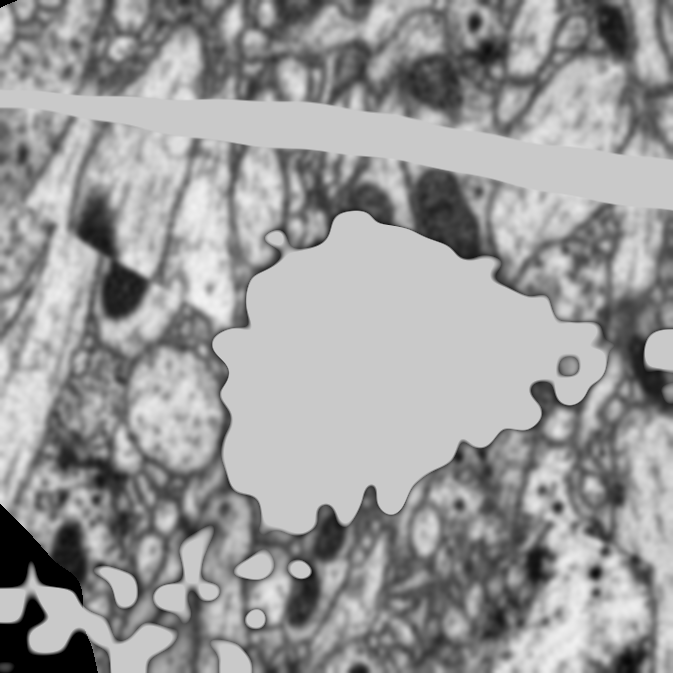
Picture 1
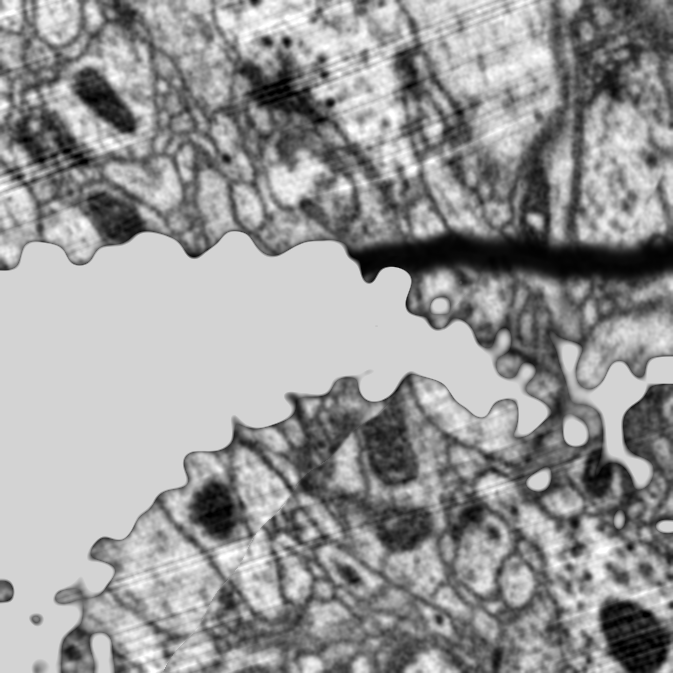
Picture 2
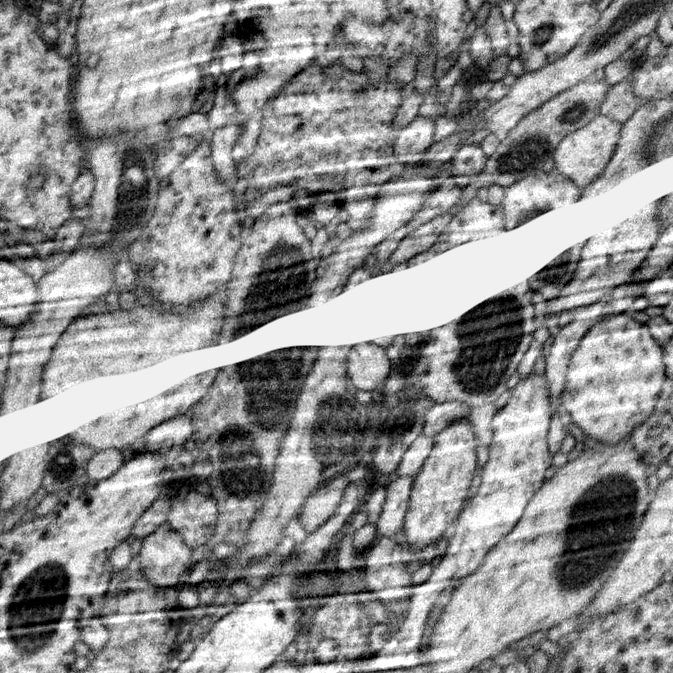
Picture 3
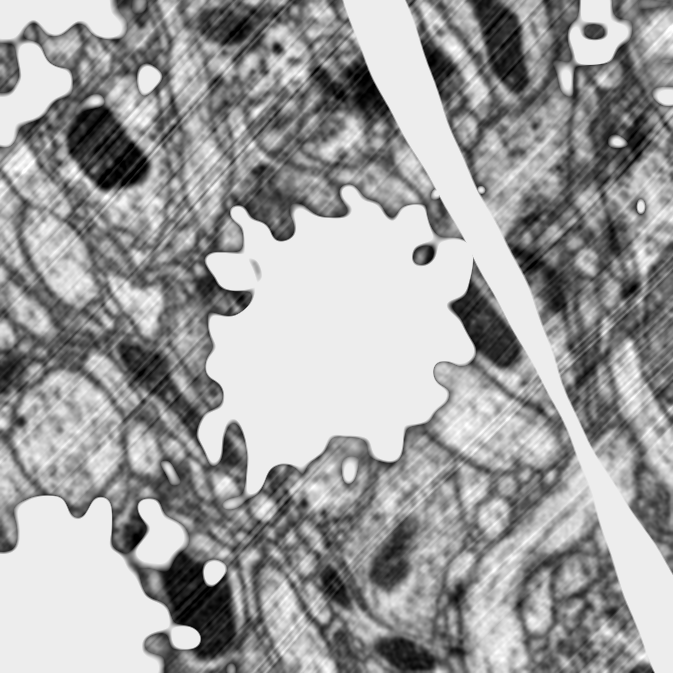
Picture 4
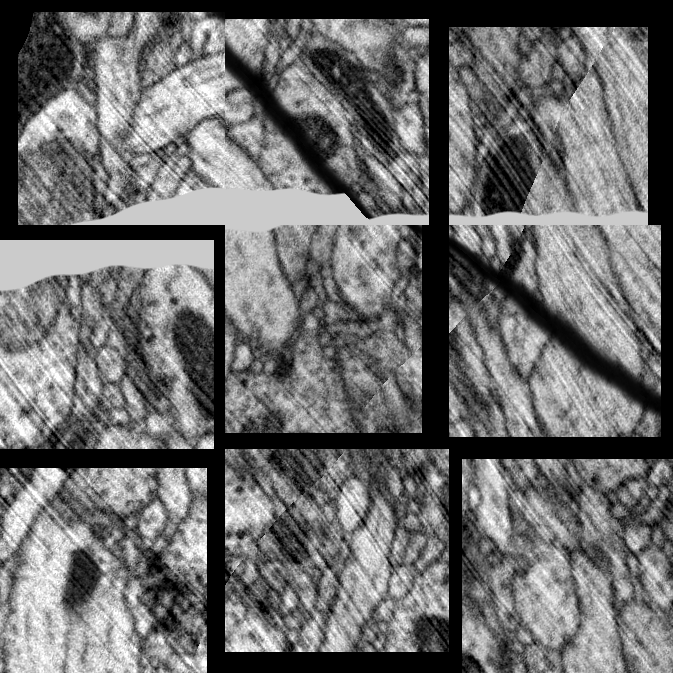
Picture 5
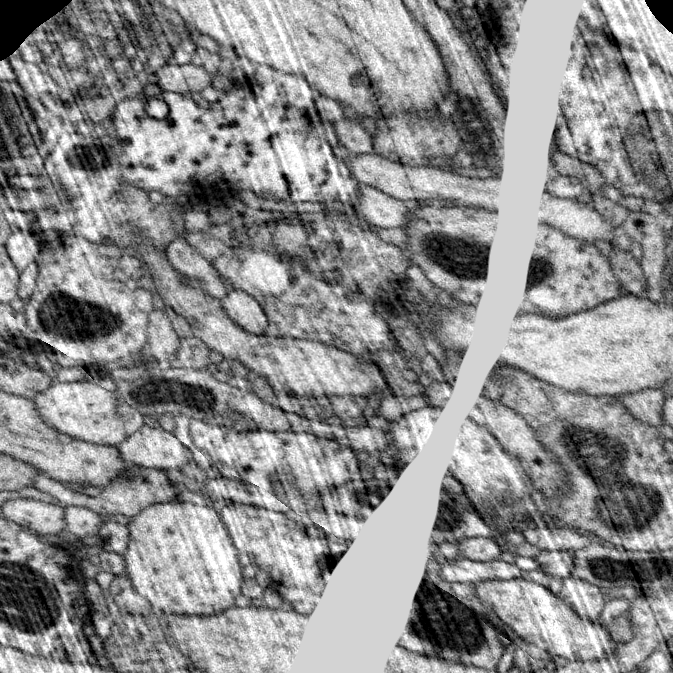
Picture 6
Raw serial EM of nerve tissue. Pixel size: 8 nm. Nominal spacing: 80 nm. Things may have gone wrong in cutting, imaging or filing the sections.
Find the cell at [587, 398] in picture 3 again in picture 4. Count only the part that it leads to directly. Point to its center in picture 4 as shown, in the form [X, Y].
[68, 438]

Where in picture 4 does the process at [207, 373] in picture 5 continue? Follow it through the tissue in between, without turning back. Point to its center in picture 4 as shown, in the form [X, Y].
[520, 164]

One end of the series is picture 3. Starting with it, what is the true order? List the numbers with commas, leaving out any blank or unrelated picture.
3, 1, 2, 6, 5, 4

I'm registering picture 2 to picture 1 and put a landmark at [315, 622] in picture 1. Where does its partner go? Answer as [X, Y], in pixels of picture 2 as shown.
[109, 188]

